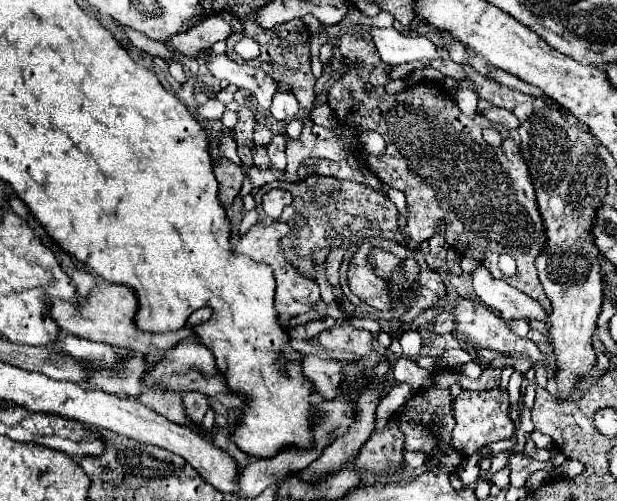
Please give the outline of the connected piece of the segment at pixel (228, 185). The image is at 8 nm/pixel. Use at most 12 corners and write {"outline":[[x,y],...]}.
{"outline":[[227,158],[213,162],[219,200],[231,208],[243,184],[243,168]]}

